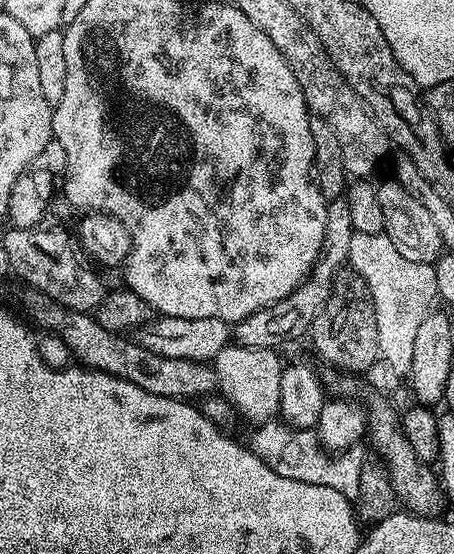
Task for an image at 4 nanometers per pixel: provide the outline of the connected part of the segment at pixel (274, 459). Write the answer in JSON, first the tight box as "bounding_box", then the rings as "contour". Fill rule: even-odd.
{"bounding_box":[247,419,367,501],"contour":[[[277,419],[260,422],[252,429],[255,430],[247,440],[247,448],[262,459],[275,475],[283,479],[294,479],[295,482],[329,487],[350,501],[356,500],[362,464],[367,459],[367,451],[365,453],[362,444],[352,445],[347,451],[333,456],[322,449],[314,430],[295,428]]]}

